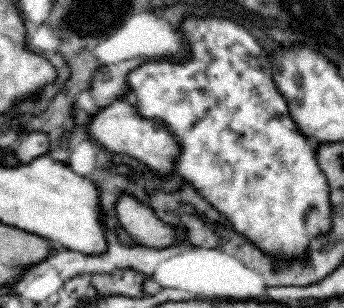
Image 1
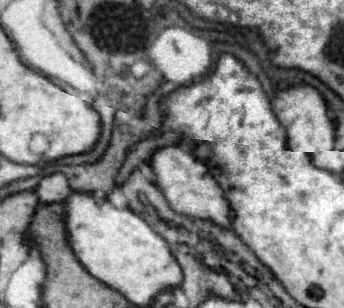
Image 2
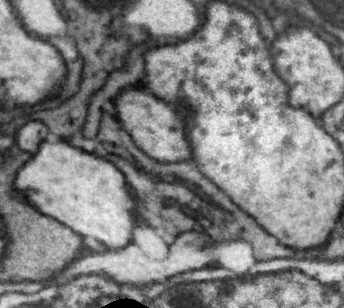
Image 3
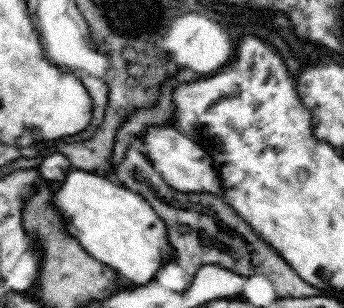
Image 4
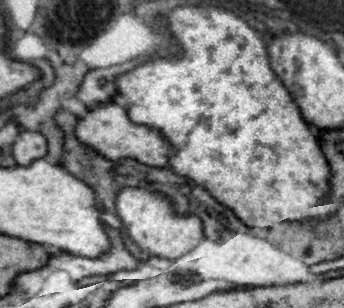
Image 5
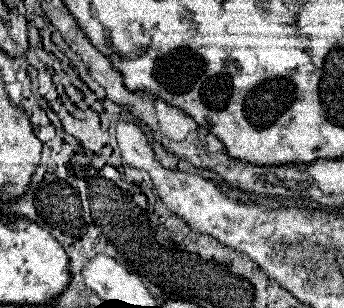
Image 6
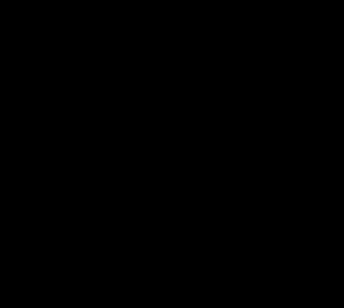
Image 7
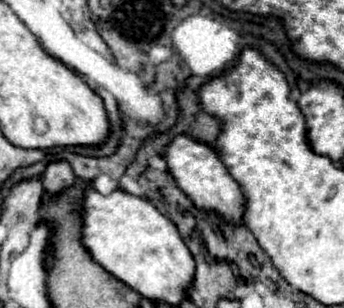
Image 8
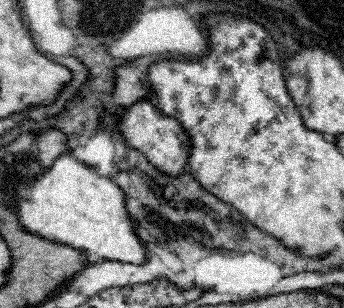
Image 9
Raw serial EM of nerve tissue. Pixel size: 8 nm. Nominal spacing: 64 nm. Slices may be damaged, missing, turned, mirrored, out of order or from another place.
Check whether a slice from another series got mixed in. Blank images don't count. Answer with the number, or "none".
6

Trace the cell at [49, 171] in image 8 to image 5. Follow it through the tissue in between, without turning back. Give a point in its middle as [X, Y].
[30, 146]

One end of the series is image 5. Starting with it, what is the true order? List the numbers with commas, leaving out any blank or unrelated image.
5, 1, 9, 3, 4, 2, 8

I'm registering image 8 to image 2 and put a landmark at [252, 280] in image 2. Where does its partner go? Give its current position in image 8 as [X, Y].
[253, 265]

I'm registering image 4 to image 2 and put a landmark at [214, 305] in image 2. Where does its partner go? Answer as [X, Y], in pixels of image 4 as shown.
[215, 285]

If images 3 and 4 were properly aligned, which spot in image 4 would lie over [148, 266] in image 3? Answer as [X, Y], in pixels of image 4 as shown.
[166, 294]

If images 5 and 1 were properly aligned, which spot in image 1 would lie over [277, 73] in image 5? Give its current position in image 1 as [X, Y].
[277, 79]

